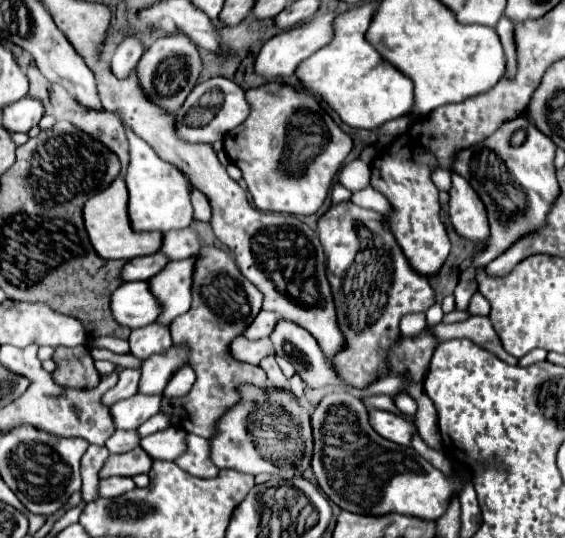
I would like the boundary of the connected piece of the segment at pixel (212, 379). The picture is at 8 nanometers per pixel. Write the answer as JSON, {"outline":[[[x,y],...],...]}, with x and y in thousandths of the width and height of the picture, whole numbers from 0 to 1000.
{"outline":[[[356,457],[352,468],[345,476],[338,476],[345,483],[345,498],[342,498],[342,535],[338,535],[338,546],[342,546],[342,561],[338,561],[338,572],[324,584],[324,587],[313,587],[313,595],[299,606],[303,613],[303,628],[306,628],[306,639],[310,643],[331,643],[335,654],[331,654],[331,677],[345,688],[349,695],[349,706],[342,714],[342,721],[327,732],[327,736],[317,736],[317,740],[296,740],[288,736],[288,747],[285,747],[285,770],[296,770],[299,773],[299,792],[317,792],[324,796],[327,803],[335,807],[349,807],[349,810],[359,810],[359,814],[370,814],[377,803],[381,803],[381,784],[391,777],[391,770],[412,755],[419,747],[419,729],[416,721],[427,714],[427,710],[448,710],[455,717],[469,717],[473,714],[473,699],[469,691],[458,684],[458,680],[441,680],[441,677],[427,677],[419,669],[412,669],[405,662],[405,636],[427,621],[427,613],[434,613],[434,606],[441,606],[441,599],[458,584],[462,576],[462,543],[423,506],[412,476],[391,461],[381,461],[381,457]]]}

